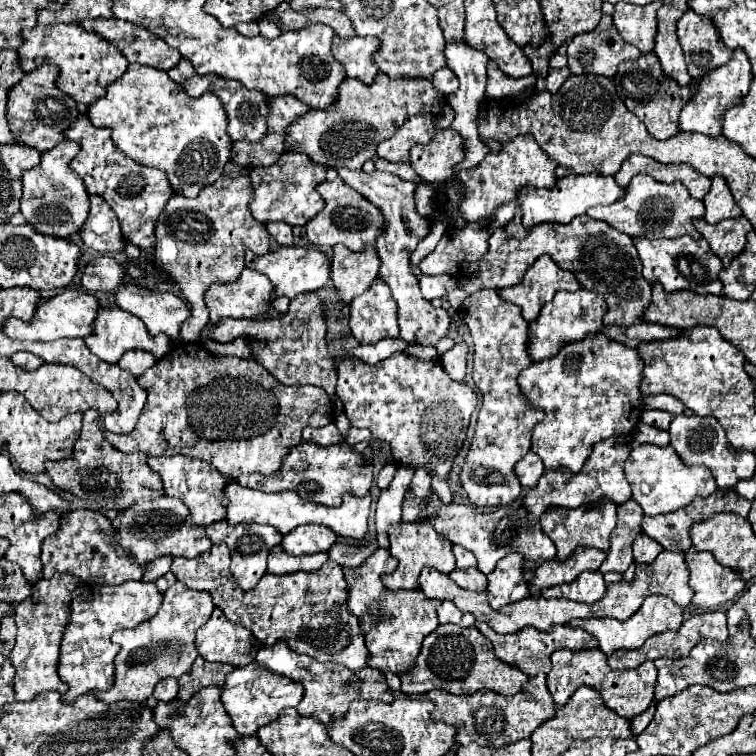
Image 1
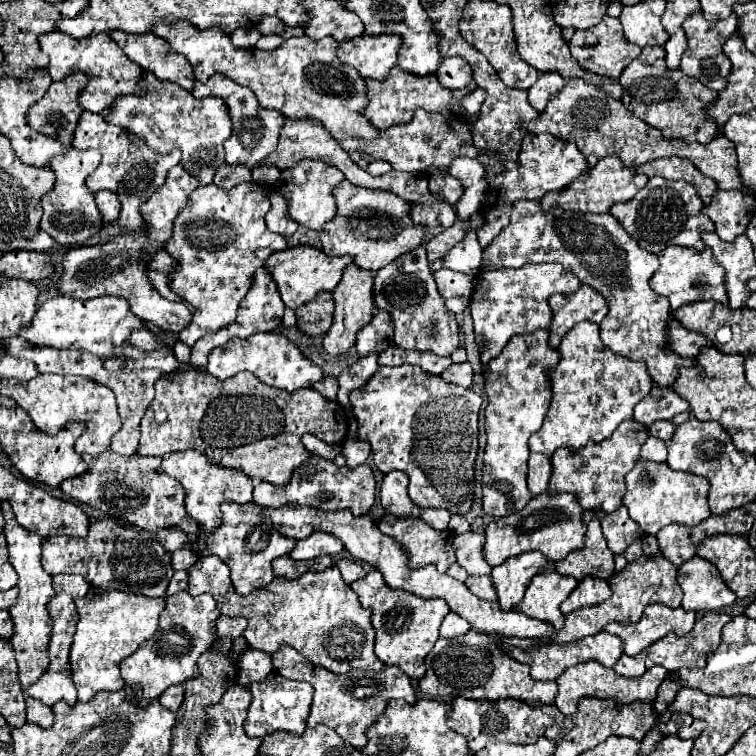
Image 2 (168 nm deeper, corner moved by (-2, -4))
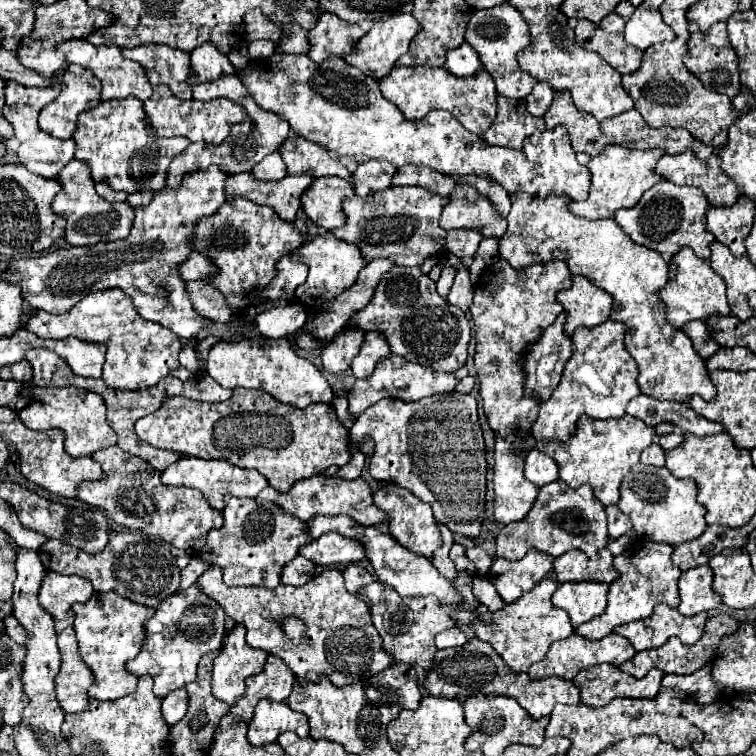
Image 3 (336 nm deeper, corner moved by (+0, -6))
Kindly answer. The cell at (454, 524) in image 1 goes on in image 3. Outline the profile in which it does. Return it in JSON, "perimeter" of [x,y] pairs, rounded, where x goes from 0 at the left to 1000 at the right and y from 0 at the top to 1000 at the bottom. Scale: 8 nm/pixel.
{"perimeter":[[[734,635],[713,648],[713,656],[700,675],[700,680],[687,688],[665,696],[660,709],[655,712],[655,730],[657,738],[668,741],[687,741],[692,738],[702,725],[729,733],[731,738],[747,733],[750,728],[771,728],[779,738],[787,738],[790,730],[803,722],[803,685],[800,685],[800,669],[784,656],[784,648],[774,643],[755,648],[747,638]]]}

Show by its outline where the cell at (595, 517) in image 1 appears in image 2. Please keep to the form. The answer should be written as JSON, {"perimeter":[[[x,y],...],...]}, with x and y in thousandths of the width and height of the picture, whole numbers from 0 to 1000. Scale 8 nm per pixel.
{"perimeter":[[[776,677],[774,693],[774,722],[769,728],[753,730],[750,738],[734,743],[734,754],[745,762],[758,762],[761,767],[771,767],[776,762],[806,767],[813,759],[813,746],[811,730],[803,725],[803,717],[798,712],[792,683],[787,677]]]}

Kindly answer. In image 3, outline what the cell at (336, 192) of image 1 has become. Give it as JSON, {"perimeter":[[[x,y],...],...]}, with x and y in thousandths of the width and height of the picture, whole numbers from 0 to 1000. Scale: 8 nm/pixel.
{"perimeter":[[[520,246],[491,259],[467,259],[454,265],[459,294],[443,302],[440,310],[478,331],[480,344],[512,341],[525,352],[557,352],[570,336],[589,336],[589,304],[581,299],[581,286],[594,265],[557,246]]]}

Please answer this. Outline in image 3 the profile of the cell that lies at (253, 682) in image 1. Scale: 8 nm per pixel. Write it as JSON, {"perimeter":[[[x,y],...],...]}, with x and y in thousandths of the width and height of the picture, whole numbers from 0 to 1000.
{"perimeter":[[[345,926],[337,934],[337,947],[327,963],[327,979],[335,987],[358,984],[374,968],[390,968],[396,976],[409,974],[406,950],[398,942],[382,937],[382,931],[364,931],[361,926]]]}

